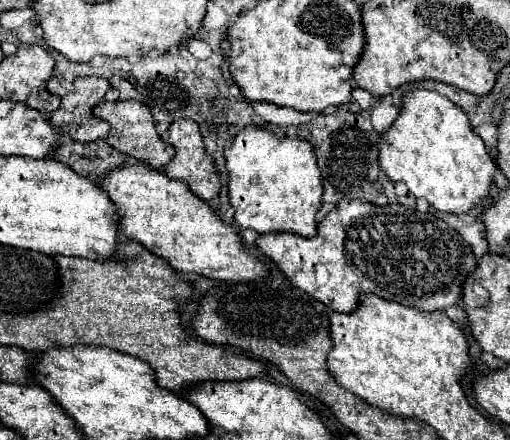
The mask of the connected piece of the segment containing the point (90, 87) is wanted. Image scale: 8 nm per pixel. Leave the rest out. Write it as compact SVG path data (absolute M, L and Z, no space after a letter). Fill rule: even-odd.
M51 77L49 83L47 83L47 91L61 97L59 109L49 115L51 123L55 127L63 129L63 133L67 137L71 137L75 141L81 141L81 143L87 143L87 141L93 141L93 139L105 139L107 133L109 133L109 125L103 119L95 119L95 115L91 115L91 111L97 103L103 101L103 97L109 89L111 89L111 83L103 77L75 77L75 79L55 79L55 77Z

